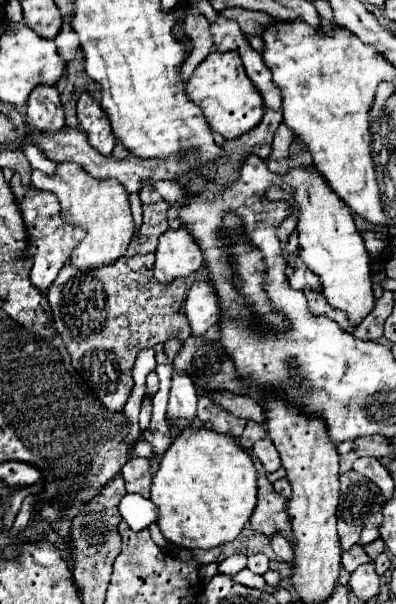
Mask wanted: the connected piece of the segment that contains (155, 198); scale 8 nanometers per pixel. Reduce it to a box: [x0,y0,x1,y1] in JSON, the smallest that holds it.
[46,185,190,411]

